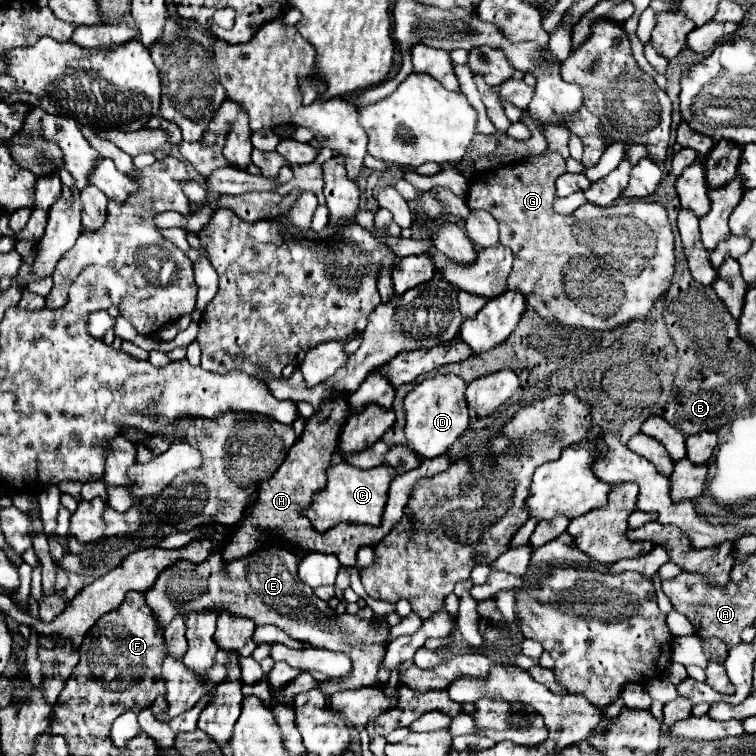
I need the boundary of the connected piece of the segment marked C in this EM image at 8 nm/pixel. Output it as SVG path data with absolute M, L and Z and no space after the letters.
M335 462L327 468L327 486L313 496L313 504L305 510L305 516L311 520L311 526L319 532L333 528L335 524L369 524L377 526L387 504L387 490L397 472L391 466L377 466L369 470L355 468L345 462Z

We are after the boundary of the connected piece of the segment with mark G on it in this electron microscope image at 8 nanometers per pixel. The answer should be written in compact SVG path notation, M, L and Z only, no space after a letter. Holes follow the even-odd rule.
M541 154L533 162L505 164L489 172L475 172L469 178L469 192L465 196L467 206L471 210L487 210L501 228L499 242L513 250L515 260L507 278L507 288L519 290L525 296L527 310L535 310L547 322L587 330L613 330L633 320L643 320L657 298L667 292L673 276L673 232L665 208L657 202L639 200L607 208L581 206L571 216L561 216L553 210L555 180L561 174L565 174L565 160L555 154ZM605 240L611 240L609 250L605 250ZM619 266L623 266L623 276L617 272Z

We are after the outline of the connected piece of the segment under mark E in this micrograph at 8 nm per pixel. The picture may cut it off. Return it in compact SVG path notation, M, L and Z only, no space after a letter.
M267 546L261 548L259 552L253 552L247 558L239 558L233 560L231 564L223 564L221 554L217 550L213 550L209 554L207 560L203 560L201 564L193 564L191 560L179 560L171 566L167 566L155 580L155 584L145 592L145 600L147 606L151 608L155 622L161 628L167 628L169 622L175 616L183 616L187 618L193 612L207 612L207 610L217 610L217 612L229 612L235 618L245 618L245 620L253 620L255 624L273 624L279 626L283 632L287 632L291 638L297 638L301 642L309 642L315 648L327 648L333 652L343 652L351 658L353 669L349 674L349 678L343 680L345 688L361 688L361 686L377 686L377 678L375 678L375 670L379 668L379 660L383 658L383 642L387 640L387 632L390 626L386 622L382 622L378 626L370 623L373 617L373 610L366 606L357 614L335 614L335 610L331 610L327 606L327 614L325 614L325 604L321 598L317 598L313 594L311 588L307 588L307 584L303 584L297 576L297 564L299 558L287 550L287 548L275 548L275 546Z

